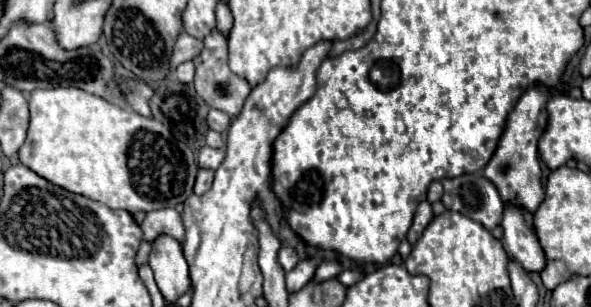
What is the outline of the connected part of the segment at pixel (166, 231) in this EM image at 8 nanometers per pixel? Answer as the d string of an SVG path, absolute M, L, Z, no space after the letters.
M158 209L146 213L142 221L144 241L154 241L158 235L170 235L174 239L184 239L184 225L176 209Z

